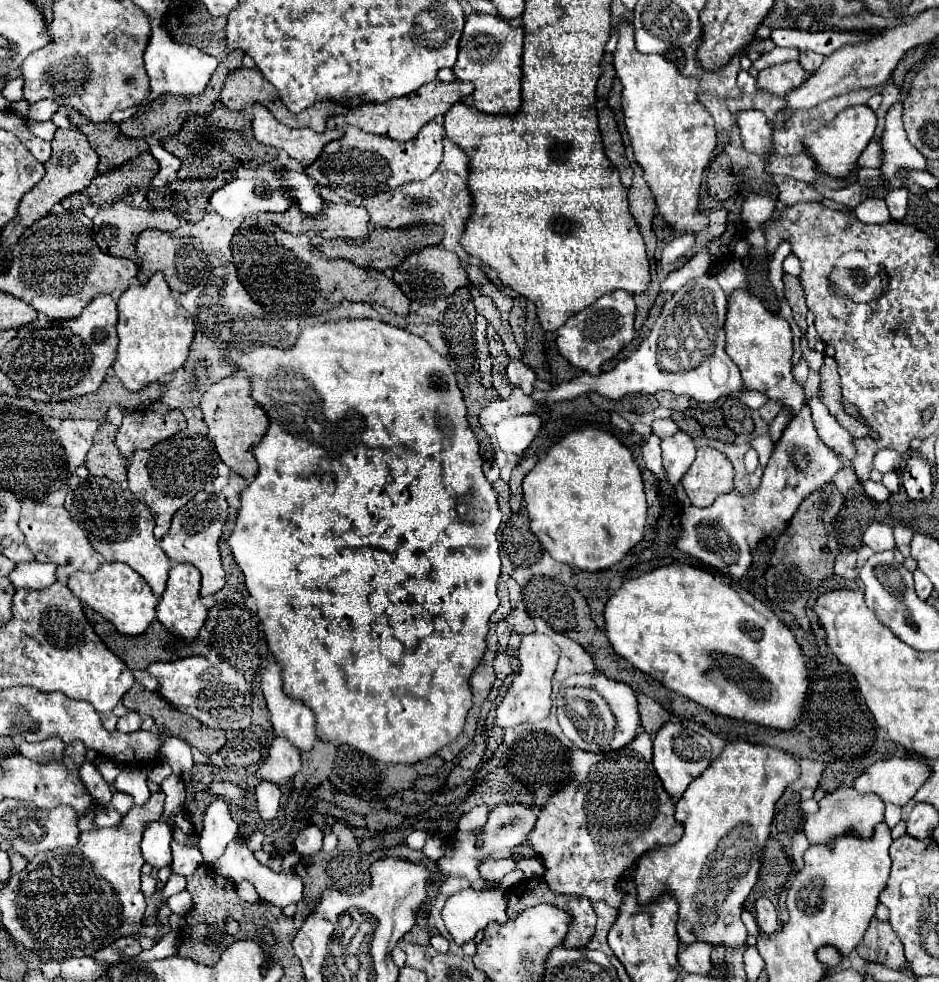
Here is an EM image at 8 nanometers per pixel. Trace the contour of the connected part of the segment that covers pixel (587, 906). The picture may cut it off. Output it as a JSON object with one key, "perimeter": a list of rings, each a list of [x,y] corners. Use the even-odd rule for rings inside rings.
{"perimeter":[[[530,879],[516,887],[516,891],[514,891],[516,913],[520,913],[522,909],[528,907],[528,901],[522,901],[522,899],[544,899],[544,903],[564,909],[570,915],[570,927],[568,927],[568,935],[564,937],[564,947],[582,949],[592,939],[594,927],[596,927],[596,913],[588,899],[580,899],[580,897],[572,897],[572,895],[554,895],[542,879],[538,879],[538,883],[536,883],[536,879]]]}

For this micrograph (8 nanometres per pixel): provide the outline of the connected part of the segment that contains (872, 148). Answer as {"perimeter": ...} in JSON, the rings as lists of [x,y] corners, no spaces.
{"perimeter":[[[874,137],[868,147],[864,149],[860,161],[858,161],[860,167],[882,167],[882,145],[880,145],[880,139]]]}

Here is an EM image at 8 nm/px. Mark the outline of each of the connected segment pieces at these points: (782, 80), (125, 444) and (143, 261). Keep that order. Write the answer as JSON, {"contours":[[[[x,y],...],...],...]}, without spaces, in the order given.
{"contours":[[[[788,61],[760,71],[756,79],[756,87],[770,97],[784,99],[788,91],[794,91],[796,87],[800,87],[810,75],[812,73],[804,71],[798,61]]],[[[132,411],[124,415],[116,431],[116,445],[130,459],[136,449],[150,449],[182,429],[186,429],[186,419],[180,411]]],[[[146,229],[140,237],[140,243],[136,243],[136,253],[140,257],[140,275],[138,281],[146,283],[156,271],[162,271],[166,275],[166,281],[170,285],[172,291],[190,291],[200,283],[200,275],[198,273],[198,261],[202,261],[204,249],[196,239],[176,239],[172,237],[172,233],[164,233],[158,229]]]]}

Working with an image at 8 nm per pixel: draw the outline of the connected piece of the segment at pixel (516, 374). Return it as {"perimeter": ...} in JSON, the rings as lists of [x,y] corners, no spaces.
{"perimeter":[[[512,359],[512,361],[510,361],[510,365],[506,367],[506,377],[508,377],[508,383],[510,383],[512,387],[520,387],[526,395],[532,393],[536,375],[534,375],[520,359]]]}

